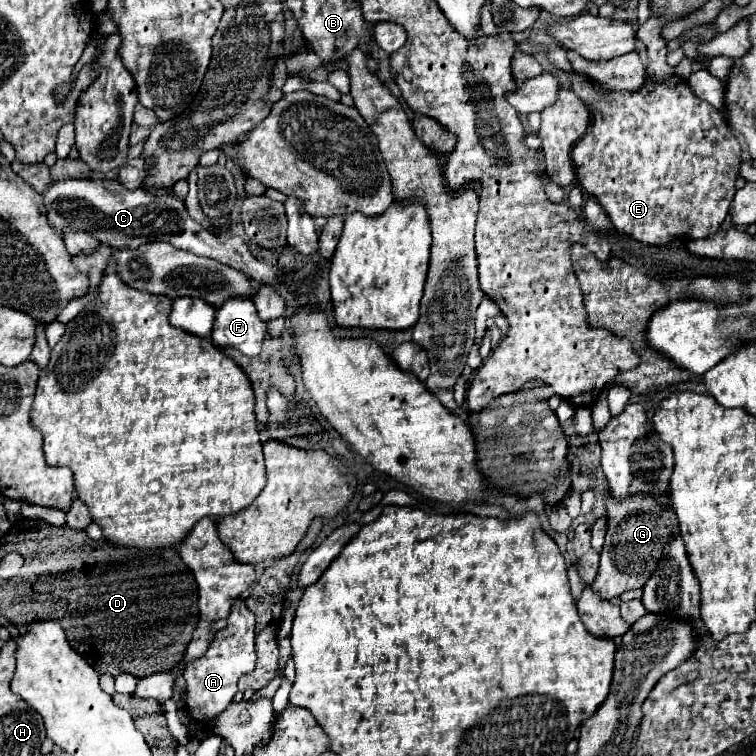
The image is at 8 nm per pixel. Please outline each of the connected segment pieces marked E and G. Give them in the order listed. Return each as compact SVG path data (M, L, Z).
M569 72L573 92L585 102L595 120L573 148L577 182L597 198L613 226L645 244L667 244L673 238L705 238L717 232L729 212L741 166L741 146L721 110L693 94L687 82L673 74L663 82L647 78L637 92L603 92L585 74Z
M611 492L605 496L607 510L607 536L601 550L601 566L593 590L603 598L611 600L627 590L643 588L651 572L655 572L663 548L675 538L679 520L671 506L661 506L655 496L633 496L631 500L611 500Z

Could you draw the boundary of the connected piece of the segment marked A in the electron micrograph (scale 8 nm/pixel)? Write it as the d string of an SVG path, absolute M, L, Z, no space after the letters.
M239 598L231 606L231 612L227 616L227 628L219 630L215 634L215 640L211 640L207 652L199 660L191 660L191 664L185 666L183 678L187 682L185 688L185 710L195 722L209 724L219 716L237 694L237 680L241 674L247 674L255 668L255 616L247 610L245 602Z

